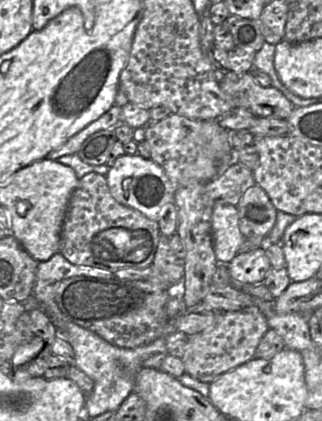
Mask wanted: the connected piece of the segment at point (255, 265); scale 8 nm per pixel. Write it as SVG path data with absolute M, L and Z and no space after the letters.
M263 248L238 253L227 267L233 282L238 284L262 284L272 269Z

